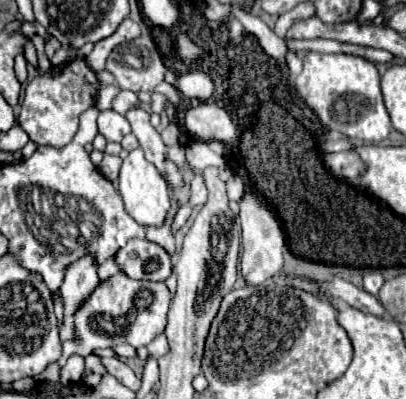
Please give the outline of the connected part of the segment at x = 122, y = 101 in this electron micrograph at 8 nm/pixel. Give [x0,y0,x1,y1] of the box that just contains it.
[113,90,139,114]

